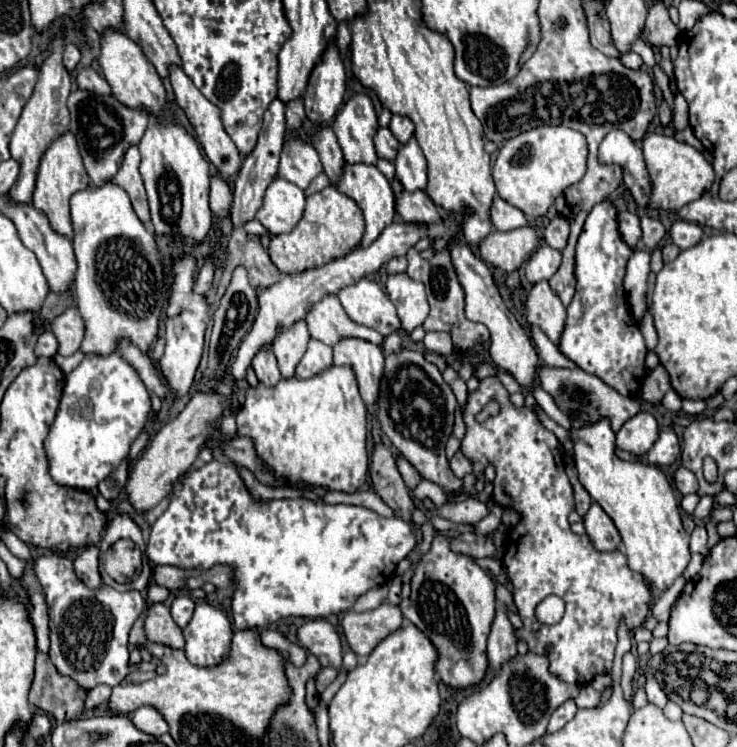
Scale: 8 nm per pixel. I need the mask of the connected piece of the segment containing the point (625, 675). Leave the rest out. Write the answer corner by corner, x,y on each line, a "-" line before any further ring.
628,652
624,656
624,666
622,666
622,680
620,680
620,686
622,686
622,692
624,692
624,700
630,704
632,702
632,694
634,694
634,688
632,688
632,682
634,682
634,674
636,674
636,658
632,652

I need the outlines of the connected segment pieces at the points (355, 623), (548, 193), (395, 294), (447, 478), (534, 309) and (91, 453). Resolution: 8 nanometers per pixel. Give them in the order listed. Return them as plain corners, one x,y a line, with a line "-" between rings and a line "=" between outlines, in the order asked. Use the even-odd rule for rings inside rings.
384,602
374,610
366,612
346,612
342,618
342,628
346,640
354,654
368,656
390,632
402,628
404,618
398,606
=
540,126
510,138
498,152
492,168
492,178
498,196
514,204
528,218
546,216
554,200
572,184
578,184
586,174
588,144
586,138
566,126
=
408,274
388,276
386,292
398,310
398,318
402,322
402,328
408,334
416,326
422,326
422,322
428,316
428,300
426,300
426,292
422,288
422,282
408,278
=
404,348
400,354
386,356
378,406
378,420
382,424
382,432
400,450
400,454
420,472
422,478
432,484
438,484
446,492
450,504
454,504
456,494
468,496
462,478
454,476
454,472
450,470
450,462
444,450
454,426
456,398
438,368
426,362
420,350
=
542,280
532,286
526,300
528,322
538,326
554,344
558,344
562,336
562,328
566,324
566,308
560,298
550,290
548,282
=
94,354
84,356
82,364
66,376
66,386
56,420
50,426
50,434
44,442
50,460
52,478
58,484
70,488
80,488
80,490
94,488
100,480
104,480
110,474
110,470
114,470
128,456
130,444
144,428
148,412
150,412
150,394
142,384
142,380
138,378
136,370
120,354
110,354
106,358

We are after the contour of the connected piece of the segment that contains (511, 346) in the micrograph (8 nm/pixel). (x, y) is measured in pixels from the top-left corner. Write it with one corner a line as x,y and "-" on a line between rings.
456,242
450,248
450,258
452,258
454,270
456,270
458,282
462,284
462,290
464,290
464,296
466,296
466,318
474,320
474,322
480,322
490,330
490,348
488,348
488,352
490,352
492,362
514,376
514,380
522,388
526,408
536,412
538,402
536,402
532,390
536,388
538,352
536,352
530,336
524,332
524,328
520,326
516,316
504,304
504,300
502,300
502,296
500,296
500,292
498,292
498,288
492,280
490,268
484,260
478,260
478,256
464,242

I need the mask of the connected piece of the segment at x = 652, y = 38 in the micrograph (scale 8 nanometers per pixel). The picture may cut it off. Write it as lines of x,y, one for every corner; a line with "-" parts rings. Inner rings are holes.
656,2
650,6
648,18
646,18
646,28
644,28
644,40
650,46
662,48
662,46
672,46
676,44
680,30
672,24
668,16
668,8
664,2

